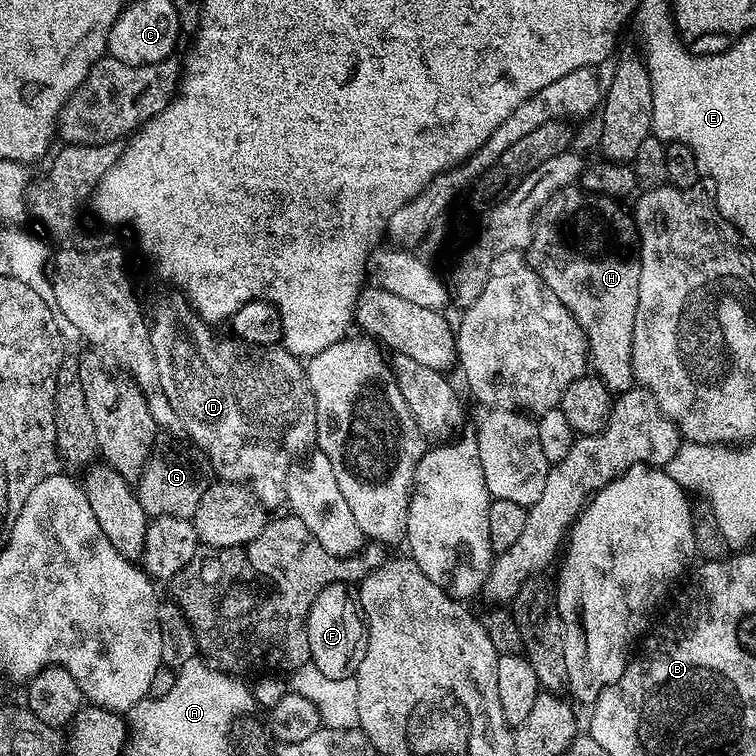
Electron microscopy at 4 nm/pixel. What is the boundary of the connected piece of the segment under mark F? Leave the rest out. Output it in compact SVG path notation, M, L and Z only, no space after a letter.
M329 582L317 593L309 608L307 630L309 636L311 664L318 666L322 674L330 678L355 677L358 666L364 657L364 641L366 639L366 625L363 615L358 607L355 595L348 593L350 590L347 583Z

